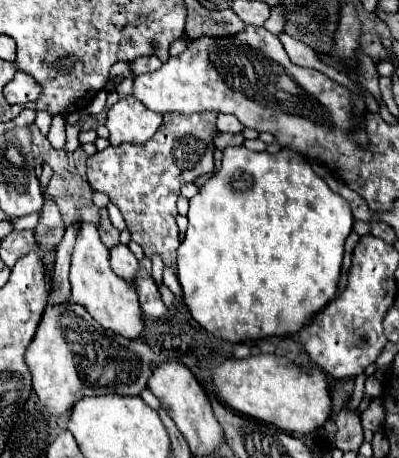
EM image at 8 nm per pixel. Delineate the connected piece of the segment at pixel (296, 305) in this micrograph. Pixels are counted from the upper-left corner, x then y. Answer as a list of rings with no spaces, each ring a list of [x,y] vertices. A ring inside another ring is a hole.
[[[229,146],[227,150],[223,150],[221,170],[215,176],[211,176],[201,186],[199,194],[193,196],[189,202],[191,202],[189,214],[187,214],[189,228],[177,250],[177,278],[179,278],[181,290],[183,290],[183,302],[185,302],[187,310],[197,320],[197,324],[203,326],[207,332],[211,332],[213,336],[217,336],[225,342],[231,342],[231,344],[297,334],[311,316],[315,316],[319,310],[323,310],[333,300],[333,296],[337,292],[339,274],[341,274],[345,238],[353,230],[353,214],[351,214],[349,202],[345,198],[341,198],[339,194],[335,194],[325,184],[325,180],[313,172],[307,158],[303,158],[301,154],[291,152],[287,148],[279,150],[277,154],[269,154],[269,152],[253,152],[253,150],[247,150],[245,146]]]

